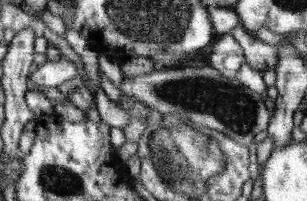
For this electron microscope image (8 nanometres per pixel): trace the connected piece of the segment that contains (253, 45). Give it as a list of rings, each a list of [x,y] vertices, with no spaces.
[[[242,25],[232,27],[228,34],[232,34],[232,37],[238,40],[244,51],[244,59],[250,67],[259,72],[266,71],[268,67],[276,69],[276,65],[278,65],[278,48],[275,45],[269,45],[255,37],[252,31],[244,29]]]

